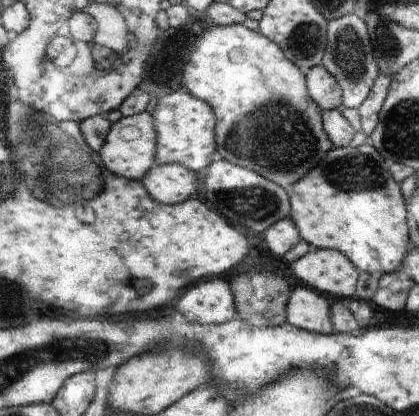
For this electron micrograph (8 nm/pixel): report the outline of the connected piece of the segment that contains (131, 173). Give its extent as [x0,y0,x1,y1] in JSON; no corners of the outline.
[101,112,159,181]

